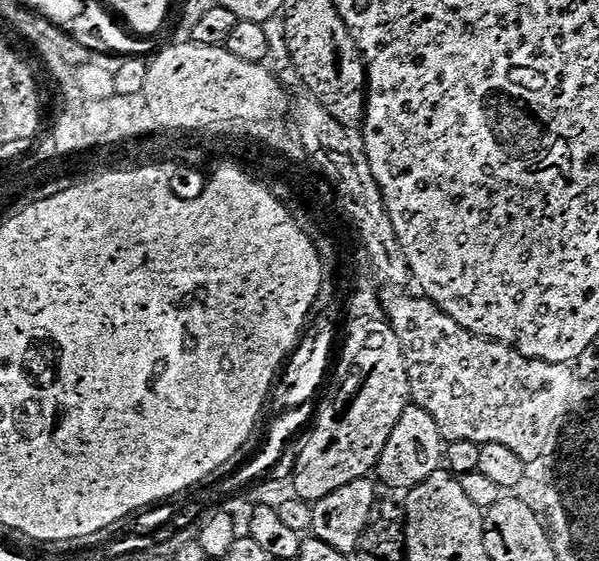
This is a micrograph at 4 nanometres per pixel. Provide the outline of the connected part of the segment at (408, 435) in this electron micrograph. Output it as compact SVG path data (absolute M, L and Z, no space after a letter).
M411 403L405 408L403 415L399 415L399 423L395 423L395 431L391 431L391 439L387 439L383 455L379 455L375 470L376 480L382 486L390 485L393 489L414 489L442 468L446 460L446 450L447 442L442 437L435 419L427 411Z

